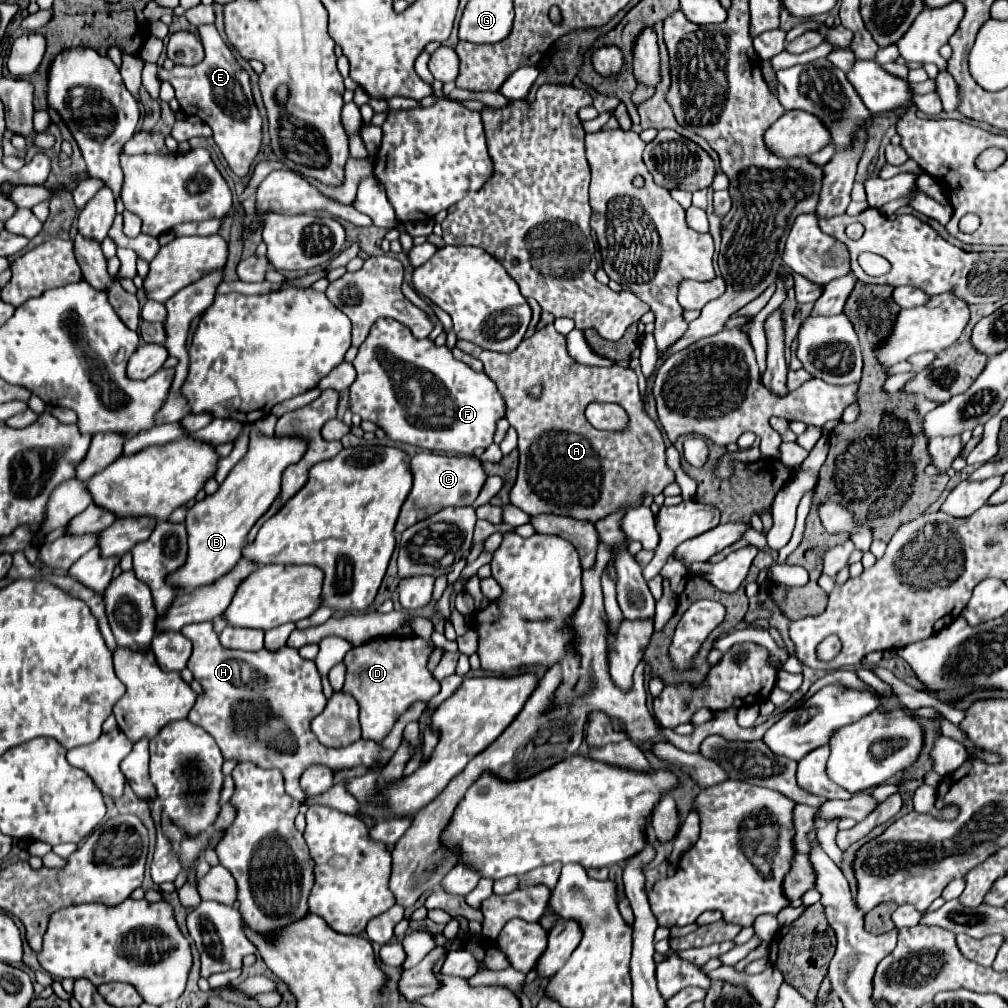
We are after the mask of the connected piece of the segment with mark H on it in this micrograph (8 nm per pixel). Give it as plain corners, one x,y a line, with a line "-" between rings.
209,621
185,625
181,633
193,643
187,669
203,687
187,719
215,739
223,759
251,761
261,769
279,769
287,793
297,801
305,799
299,787
299,777
305,767
325,765
337,771
371,761
371,773
379,773
389,763
389,755
381,743
359,739
347,747
329,749
317,741
311,731
311,719
323,711
327,699
323,697
315,663
303,659
297,649
281,647
275,653
267,649
255,653
227,649
219,643

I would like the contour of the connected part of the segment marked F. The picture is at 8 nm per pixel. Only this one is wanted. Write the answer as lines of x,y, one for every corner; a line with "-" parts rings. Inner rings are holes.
381,317
373,323
367,339
361,343
357,357
353,359
357,379
349,387
349,409
361,419
367,419
381,427
391,441
409,443
421,449
447,453
447,455
471,455
475,449
485,449
493,443
495,421
505,417
505,403
497,395
497,387
485,373
475,373
469,365
457,361
447,345
437,347
431,339
415,339
409,327
395,319

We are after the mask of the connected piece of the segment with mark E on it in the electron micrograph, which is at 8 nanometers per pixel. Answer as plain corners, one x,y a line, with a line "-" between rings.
213,23
197,27
201,41
205,41
205,59
197,67
175,65
171,71
159,67
159,79
169,81
175,87
177,101
185,115
199,115
203,123
213,129
213,141
219,145
223,157
237,177
247,177
251,163
261,149
261,125
263,119
253,103
247,71
235,61
231,47
219,37

